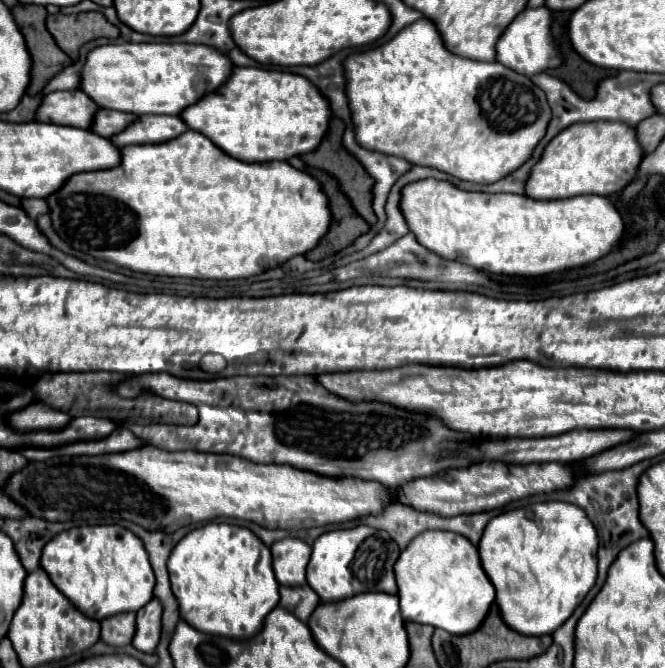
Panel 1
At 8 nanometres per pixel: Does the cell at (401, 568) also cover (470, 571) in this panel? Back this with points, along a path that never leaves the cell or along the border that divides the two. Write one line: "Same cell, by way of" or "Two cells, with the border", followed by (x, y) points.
Same cell, by way of (416, 587), (432, 572), (455, 577)

